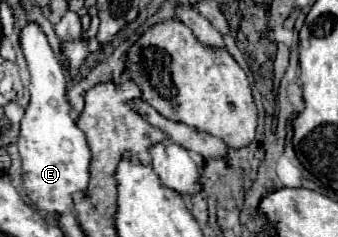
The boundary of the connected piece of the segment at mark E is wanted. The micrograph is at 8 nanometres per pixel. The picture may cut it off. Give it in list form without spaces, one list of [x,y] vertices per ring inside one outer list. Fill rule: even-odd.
[[[27,21],[27,27],[23,27],[21,31],[21,49],[27,57],[31,71],[31,101],[27,105],[17,137],[19,155],[23,163],[23,183],[35,207],[53,213],[59,219],[65,211],[73,213],[71,193],[83,191],[87,187],[91,155],[85,135],[77,129],[75,119],[69,113],[71,107],[65,99],[65,75],[39,23]]]

